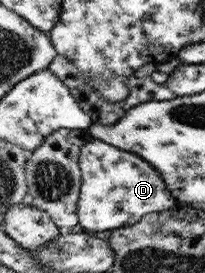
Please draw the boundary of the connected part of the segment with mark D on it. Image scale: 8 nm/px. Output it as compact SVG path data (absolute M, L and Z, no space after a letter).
M94 138L81 155L83 190L79 203L80 225L90 232L118 230L141 223L148 215L174 209L180 201L169 190L162 174L130 151Z

